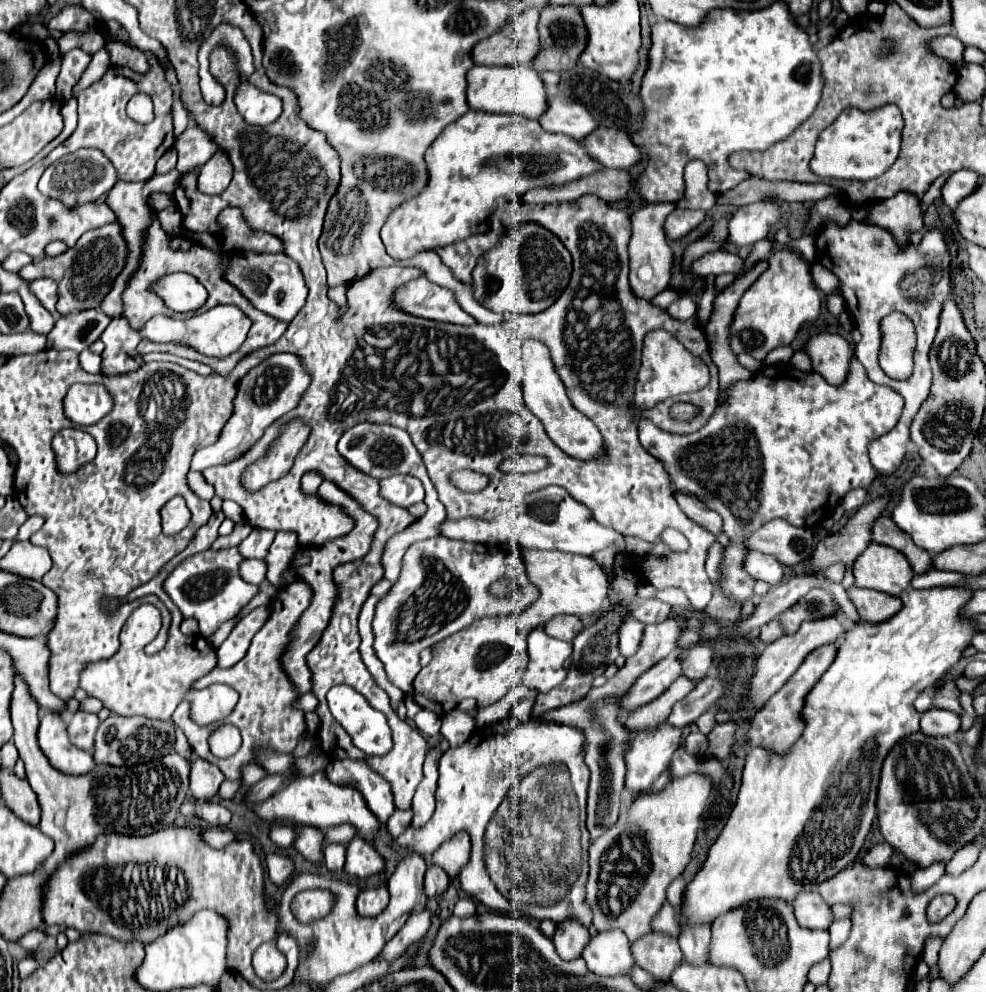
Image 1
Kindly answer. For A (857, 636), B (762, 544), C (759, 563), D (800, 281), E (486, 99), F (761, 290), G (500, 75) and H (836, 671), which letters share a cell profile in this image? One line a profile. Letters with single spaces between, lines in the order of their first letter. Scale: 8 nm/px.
A H
B
C
D F
E G

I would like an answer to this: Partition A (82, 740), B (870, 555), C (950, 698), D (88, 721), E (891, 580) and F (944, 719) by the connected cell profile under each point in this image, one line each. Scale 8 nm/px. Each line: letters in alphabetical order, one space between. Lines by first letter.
A D
B E
C
F

